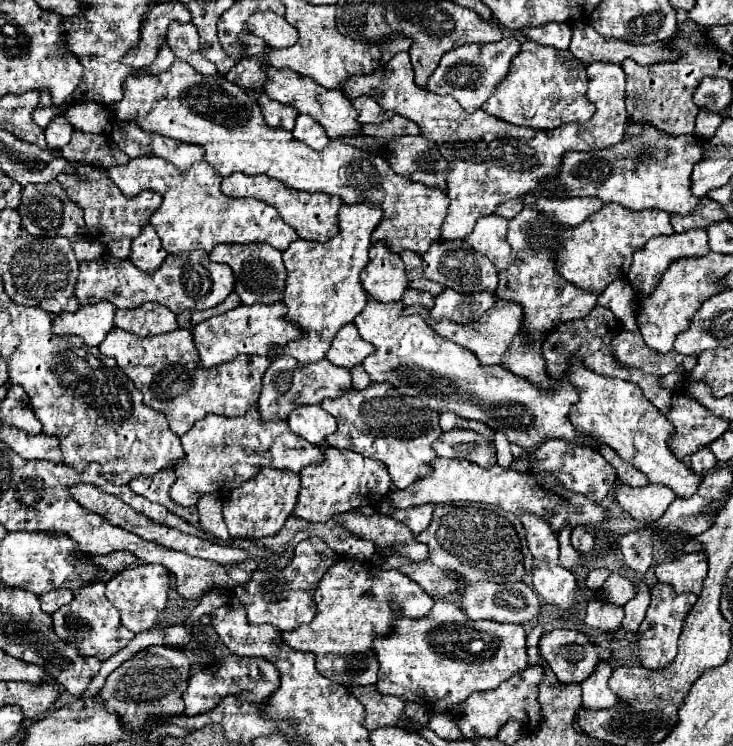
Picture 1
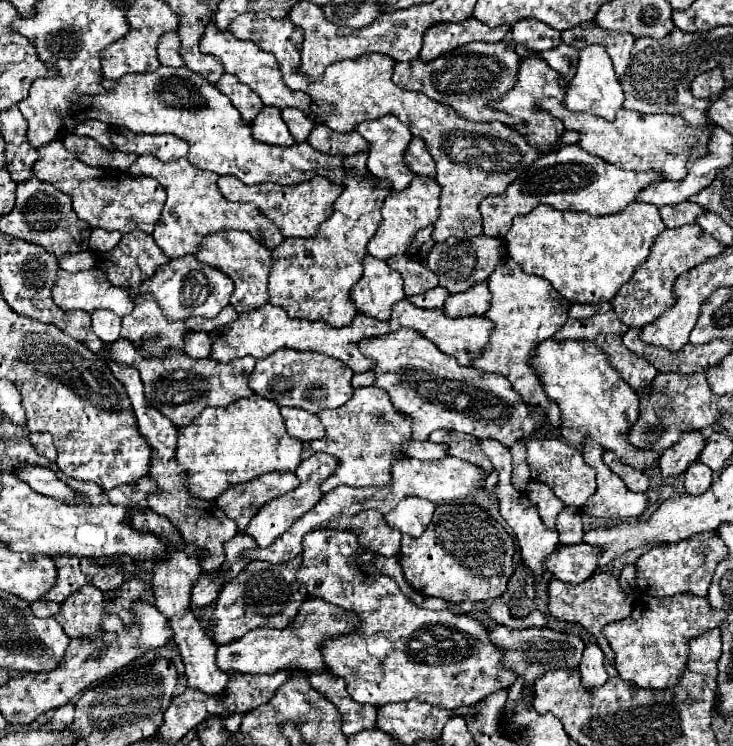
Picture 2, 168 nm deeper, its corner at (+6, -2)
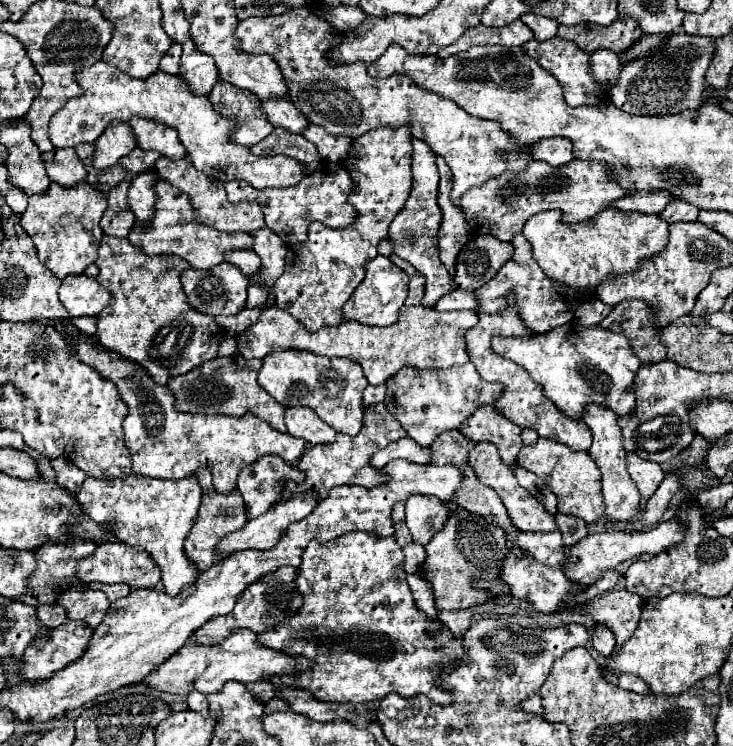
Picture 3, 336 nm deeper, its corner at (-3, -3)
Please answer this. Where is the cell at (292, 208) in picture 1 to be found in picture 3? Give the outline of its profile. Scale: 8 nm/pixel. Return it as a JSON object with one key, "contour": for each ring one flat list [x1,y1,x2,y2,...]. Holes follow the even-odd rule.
{"contour":[[320,164,320,170,316,174,304,176,296,186,288,188,268,188,268,190,256,190,244,180,232,180,224,184,228,200,248,200,260,204,264,212,266,226,280,234,286,244,302,244,306,240,306,230,312,222,322,222,330,228,348,228,354,224,356,208,348,204,348,194,352,190,352,178,344,170,342,164]]}

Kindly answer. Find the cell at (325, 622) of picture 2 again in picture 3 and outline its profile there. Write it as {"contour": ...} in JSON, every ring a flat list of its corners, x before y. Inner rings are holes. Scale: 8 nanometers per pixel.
{"contour":[[234,630,228,638,224,638,222,644,216,646,198,646,194,642,184,644,176,654,172,654,144,678,144,686,182,696,190,694,192,690,198,690,202,694,214,694,220,692,230,680,248,684,258,682,262,674,282,674,286,670,304,670,308,666,310,662,306,658,288,658,288,654,278,654,276,650,260,646,252,630]]}

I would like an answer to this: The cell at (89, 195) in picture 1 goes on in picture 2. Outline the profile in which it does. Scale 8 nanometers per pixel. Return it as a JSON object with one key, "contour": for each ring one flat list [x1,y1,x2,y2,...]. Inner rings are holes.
{"contour":[[55,139,37,149,39,159,33,165,33,175,39,181,51,183,61,193,73,199,73,211,77,217,89,223,91,229,105,231,121,231,131,233,133,229,141,229,145,233,153,233,155,223,159,221,159,213,165,201,165,189,155,179,143,177,127,177,125,173,115,173,113,169,89,167,83,165,71,151,63,147,61,139]]}

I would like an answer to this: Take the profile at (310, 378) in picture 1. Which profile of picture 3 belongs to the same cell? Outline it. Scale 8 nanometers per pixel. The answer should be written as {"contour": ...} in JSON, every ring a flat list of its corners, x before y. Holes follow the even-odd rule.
{"contour":[[274,350,262,358,258,384,282,406,308,406,336,432,356,436,362,428,362,392,368,380,362,366,350,358,328,358,300,350]]}

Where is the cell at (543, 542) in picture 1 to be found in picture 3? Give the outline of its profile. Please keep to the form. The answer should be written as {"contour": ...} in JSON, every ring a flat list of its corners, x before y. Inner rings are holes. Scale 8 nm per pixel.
{"contour":[[476,444,470,454,468,454,468,464,472,466,474,474,478,476,478,480,484,484,484,486,490,486,498,492,500,500,504,502,504,506,508,508,508,514,512,518,512,522,520,528,520,530,526,530,526,532,554,532,556,530,556,522,554,522,554,516,548,514,540,502,528,492,524,490,522,486,518,486,516,482,516,476,512,474,512,470,508,470,508,466,504,466,504,462,500,462,500,454,496,450,496,446,492,444]]}

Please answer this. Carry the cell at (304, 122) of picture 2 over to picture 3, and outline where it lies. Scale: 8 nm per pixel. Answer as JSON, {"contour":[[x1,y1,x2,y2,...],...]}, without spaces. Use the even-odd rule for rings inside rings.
{"contour":[[286,98,262,100,260,110,266,114,266,118,272,126,282,126,288,132,302,134,304,126,308,126,308,120,304,118,304,114,300,114,300,110]]}

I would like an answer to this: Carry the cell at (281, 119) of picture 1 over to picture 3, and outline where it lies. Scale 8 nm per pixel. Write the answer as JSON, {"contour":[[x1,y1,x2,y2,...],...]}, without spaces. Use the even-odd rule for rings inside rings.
{"contour":[[274,128,274,132,250,146,250,152,256,156,290,156,304,166,306,174,312,174,320,166,320,154,312,142,308,142,302,134,288,134,288,130]]}

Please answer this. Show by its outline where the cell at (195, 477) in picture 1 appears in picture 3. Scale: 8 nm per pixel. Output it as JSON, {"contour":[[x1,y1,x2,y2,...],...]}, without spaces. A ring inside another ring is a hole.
{"contour":[[62,332,64,342,76,354,76,358,94,370,100,372,104,380,116,384,122,402,128,406,128,416,122,422,124,440,132,454,132,472,160,479,182,479,192,476,198,466,210,466,214,476,216,490,230,492,236,488,238,472,256,462,256,458,264,454,278,454,284,462,298,462,306,442,294,438,290,434,282,434,272,430,260,418,252,418,246,414,244,418,232,416,206,416,206,414,188,414,180,412,174,406,174,394,168,386,162,386,152,380,148,370,134,360,118,356,114,352,100,350,96,346,96,338,88,334,66,334]]}

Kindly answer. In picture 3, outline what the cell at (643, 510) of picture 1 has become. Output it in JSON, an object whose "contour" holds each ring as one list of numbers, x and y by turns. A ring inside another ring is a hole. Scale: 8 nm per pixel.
{"contour":[[588,404,582,414,582,420,586,422,586,426,590,428,590,432,594,436,590,456,594,458,594,462,598,464,598,468,602,472,602,494,604,494,604,502,606,502,606,516,612,520,636,520,642,512,640,494,638,494,634,482,628,478,626,450,624,450,624,442,622,442,622,430,620,430,616,418,618,416,610,408,598,406,598,404]]}

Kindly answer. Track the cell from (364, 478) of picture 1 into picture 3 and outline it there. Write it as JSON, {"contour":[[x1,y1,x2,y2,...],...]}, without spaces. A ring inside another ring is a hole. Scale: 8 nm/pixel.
{"contour":[[296,494,294,498,272,506,272,510,268,510,268,514,262,514,260,518,248,520,242,530,236,530,236,532,228,534,228,536,216,546,216,552,218,552,222,558,226,558,226,556,234,554,234,552,250,550,250,548,252,548,252,550,270,550,270,548,274,548,274,546,278,544,280,536,284,536,284,530,288,528,288,524,306,518,306,516,316,508,316,504,318,504,316,494]]}

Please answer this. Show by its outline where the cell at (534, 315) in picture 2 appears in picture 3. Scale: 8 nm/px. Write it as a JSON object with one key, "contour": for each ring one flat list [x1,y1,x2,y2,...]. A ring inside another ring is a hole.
{"contour":[[512,296,508,300,510,300,508,308,504,308,502,312,496,312,496,314,478,312,478,318,480,318,478,324,474,328,470,328,468,334,466,334,466,352,470,356,470,362,476,366,478,374,486,382,502,384,502,394,496,400,496,410,504,418,508,418,510,422,518,424,520,428,534,428,542,438,552,438,556,442,566,444,572,450,590,450,592,434,590,434,588,426,584,426,582,420,572,420,562,410,558,410,554,406,554,402,550,402,544,396,542,386,538,382,534,382,522,366,518,366,518,364,514,364,514,362,510,362,510,360,506,360,506,358,492,352,490,340,494,336,532,336,532,332,524,326,520,316,516,314,516,304,514,304]]}

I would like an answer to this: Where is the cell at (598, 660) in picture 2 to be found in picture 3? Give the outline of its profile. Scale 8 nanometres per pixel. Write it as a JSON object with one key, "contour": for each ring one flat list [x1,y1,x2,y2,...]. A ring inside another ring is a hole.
{"contour":[[598,624,592,634,592,644,594,644,594,650,598,650,602,656,608,656,616,646,616,636,612,634,610,628]]}

